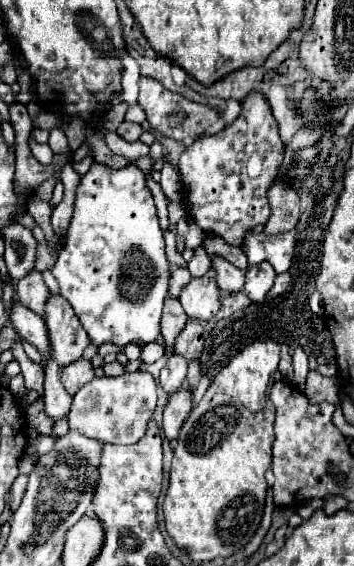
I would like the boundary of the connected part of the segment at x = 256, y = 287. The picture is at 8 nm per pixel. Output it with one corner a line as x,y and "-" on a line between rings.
261,262
261,264
249,266
245,270
245,286
243,286
243,292
253,302
261,302
265,298
265,294
271,290
275,276
277,276
277,272
275,272
275,268
269,262

